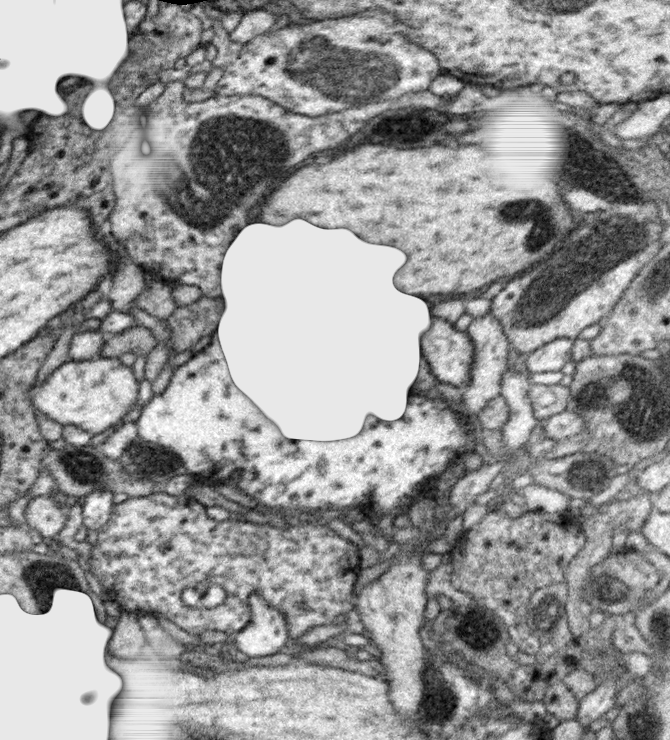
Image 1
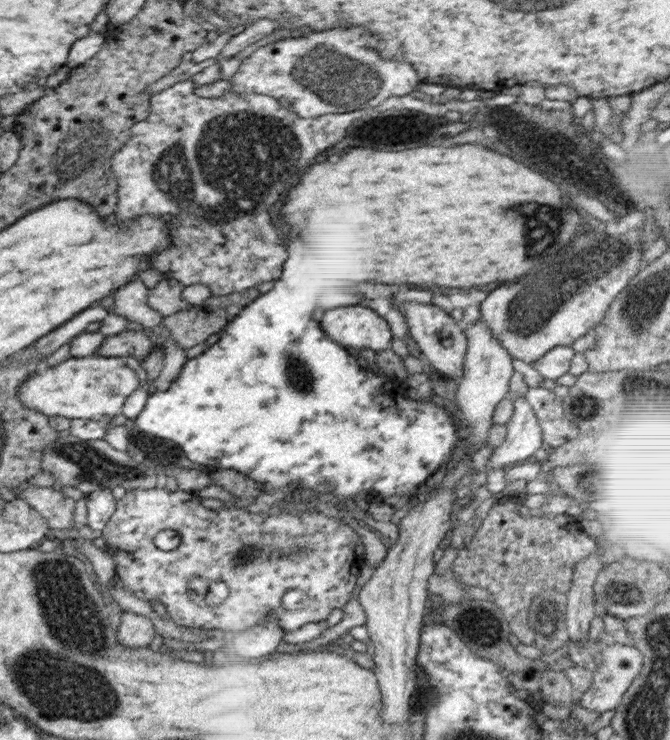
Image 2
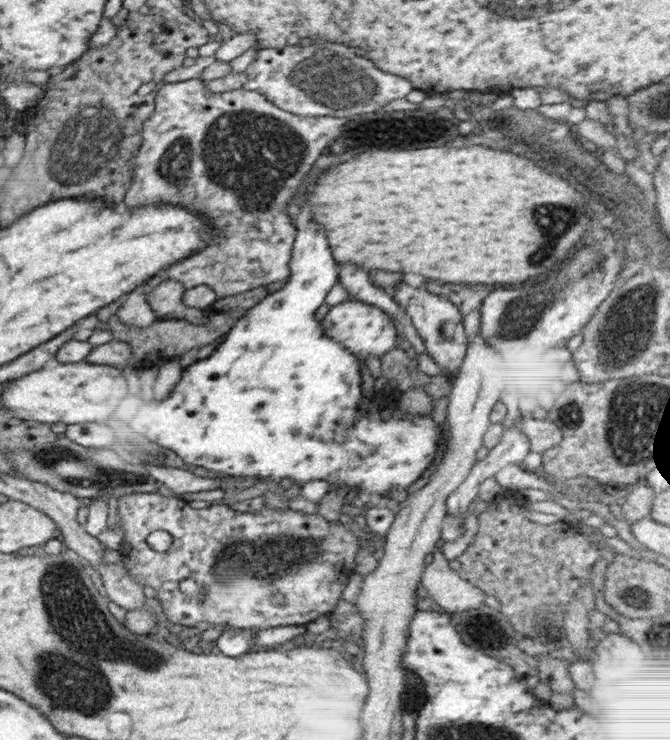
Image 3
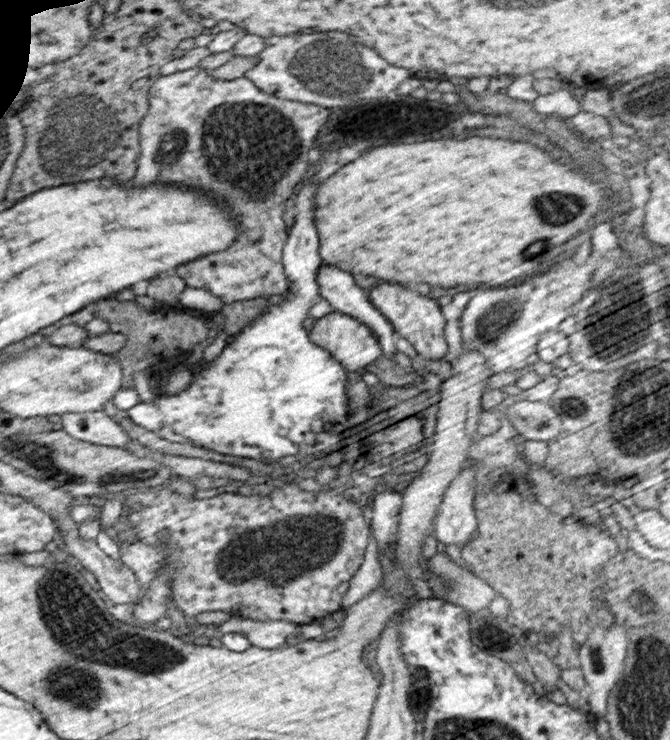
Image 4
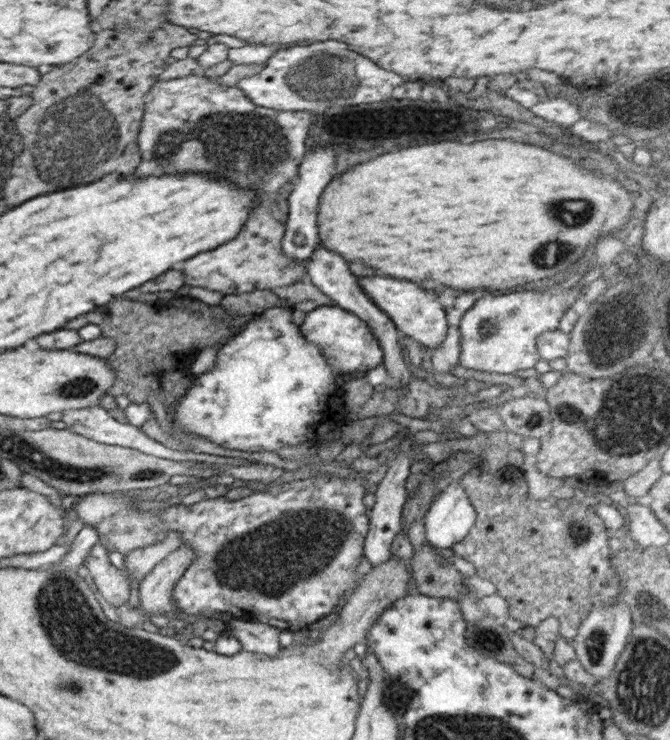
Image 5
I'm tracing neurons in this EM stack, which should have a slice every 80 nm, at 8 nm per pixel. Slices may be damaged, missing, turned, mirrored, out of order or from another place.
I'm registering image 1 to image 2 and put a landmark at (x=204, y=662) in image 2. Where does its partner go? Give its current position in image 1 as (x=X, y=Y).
(x=197, y=660)

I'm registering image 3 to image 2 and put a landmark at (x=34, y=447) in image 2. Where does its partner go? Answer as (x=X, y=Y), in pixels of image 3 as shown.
(x=32, y=452)

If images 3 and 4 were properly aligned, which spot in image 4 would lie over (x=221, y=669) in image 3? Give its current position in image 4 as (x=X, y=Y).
(x=231, y=666)

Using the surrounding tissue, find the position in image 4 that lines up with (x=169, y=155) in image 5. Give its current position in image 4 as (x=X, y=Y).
(x=172, y=150)

